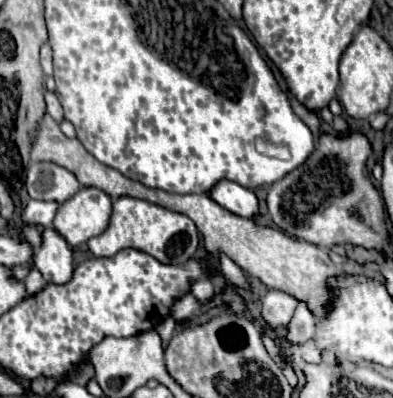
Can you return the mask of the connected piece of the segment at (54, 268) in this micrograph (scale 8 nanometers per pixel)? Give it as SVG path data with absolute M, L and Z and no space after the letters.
M44 229L42 247L34 255L34 263L46 283L66 285L74 275L72 249L54 229Z

